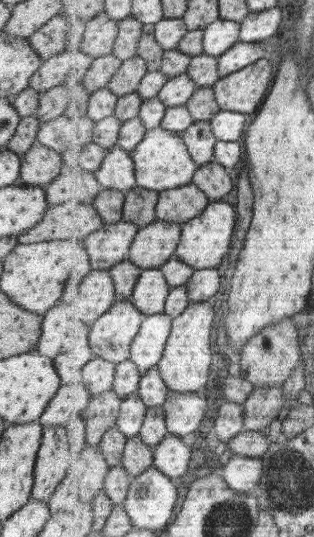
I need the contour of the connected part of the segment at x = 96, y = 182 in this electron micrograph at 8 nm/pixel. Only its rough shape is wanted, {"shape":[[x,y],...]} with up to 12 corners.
{"shape":[[65,163],[44,186],[52,206],[94,202],[105,189],[95,172]]}

